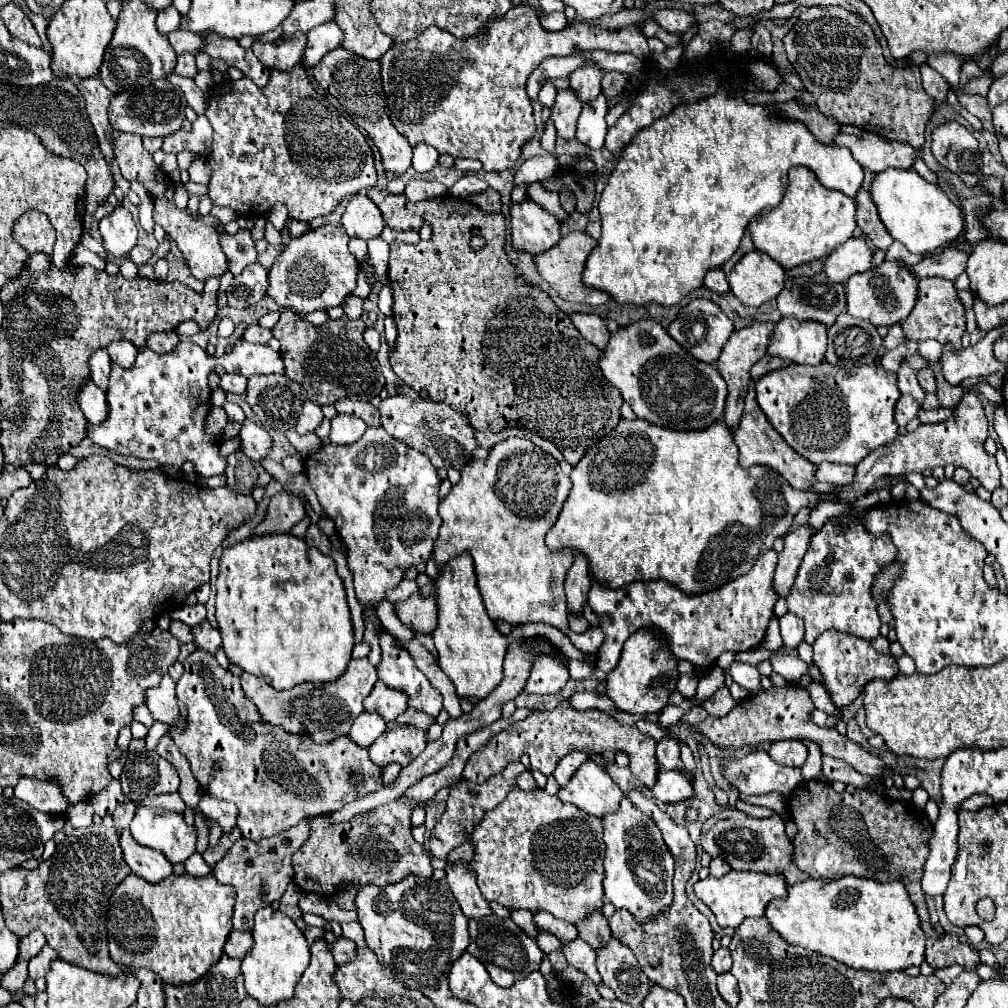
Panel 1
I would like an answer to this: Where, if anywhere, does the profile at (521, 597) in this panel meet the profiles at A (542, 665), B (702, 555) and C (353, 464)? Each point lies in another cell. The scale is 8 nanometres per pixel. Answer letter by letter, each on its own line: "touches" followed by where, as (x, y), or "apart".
A: apart
B: touches (556, 521)
C: touches (439, 528)

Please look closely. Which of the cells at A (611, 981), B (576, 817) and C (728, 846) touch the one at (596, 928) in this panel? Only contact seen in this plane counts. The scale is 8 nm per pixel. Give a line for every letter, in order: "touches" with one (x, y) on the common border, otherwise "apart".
A: touches (604, 945)
B: touches (588, 915)
C: apart

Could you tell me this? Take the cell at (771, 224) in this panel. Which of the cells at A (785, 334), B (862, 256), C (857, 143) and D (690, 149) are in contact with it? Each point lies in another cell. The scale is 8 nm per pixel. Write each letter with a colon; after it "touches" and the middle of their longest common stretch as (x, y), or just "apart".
A: apart
B: touches (836, 247)
C: apart
D: touches (787, 186)

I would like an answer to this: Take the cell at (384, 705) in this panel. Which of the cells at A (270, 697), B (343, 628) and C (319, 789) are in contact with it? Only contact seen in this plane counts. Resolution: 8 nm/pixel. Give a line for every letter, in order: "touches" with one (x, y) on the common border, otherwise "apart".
A: touches (368, 695)
B: apart
C: apart

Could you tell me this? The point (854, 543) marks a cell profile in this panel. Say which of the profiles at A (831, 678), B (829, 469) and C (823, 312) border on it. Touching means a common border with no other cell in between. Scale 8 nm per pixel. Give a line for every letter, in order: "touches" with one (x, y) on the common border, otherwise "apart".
A: touches (841, 633)
B: apart
C: apart

